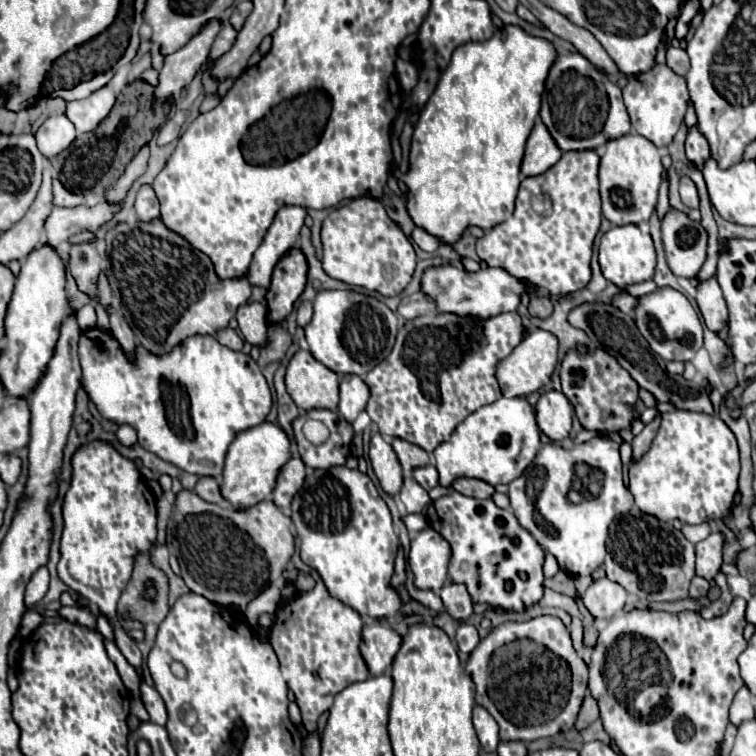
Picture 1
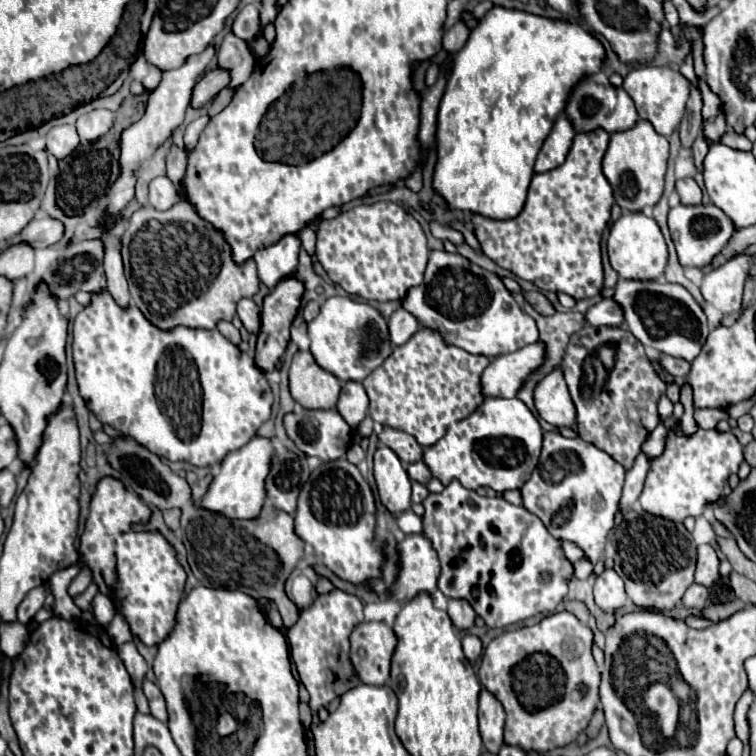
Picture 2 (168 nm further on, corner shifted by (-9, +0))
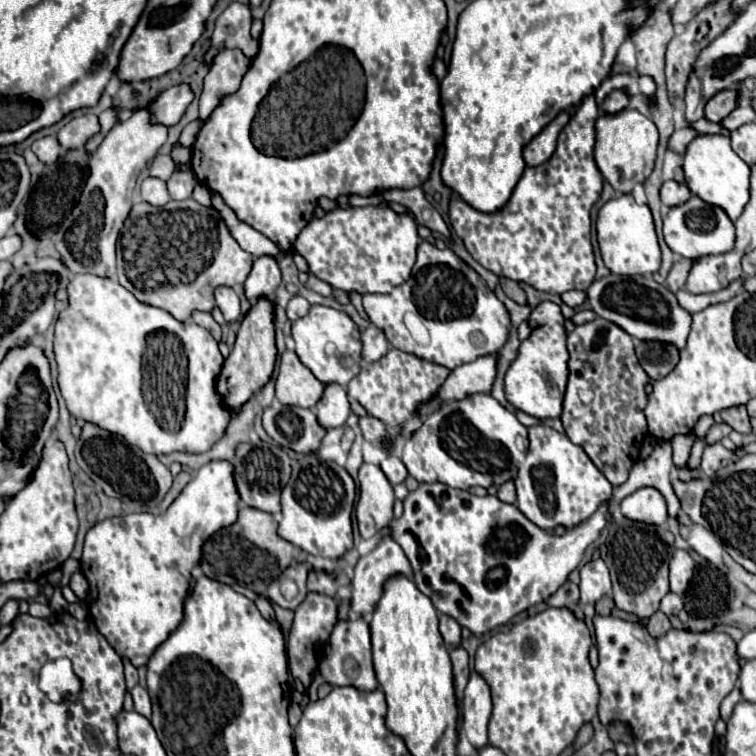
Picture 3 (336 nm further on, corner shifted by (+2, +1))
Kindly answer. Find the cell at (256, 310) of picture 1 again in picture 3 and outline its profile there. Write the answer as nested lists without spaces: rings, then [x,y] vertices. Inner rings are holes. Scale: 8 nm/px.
[[[216,287],[214,297],[216,297],[216,305],[220,307],[226,321],[240,319],[240,299],[232,287]]]

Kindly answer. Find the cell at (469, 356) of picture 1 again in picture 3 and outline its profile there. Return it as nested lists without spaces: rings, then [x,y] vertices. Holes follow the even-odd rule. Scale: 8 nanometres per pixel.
[[[392,347],[380,361],[372,365],[362,365],[360,373],[346,385],[346,391],[370,415],[384,421],[388,431],[394,431],[408,439],[422,425],[422,419],[416,415],[418,403],[434,397],[436,389],[444,383],[444,377],[448,377],[448,373],[450,371],[442,365],[420,361],[418,357],[412,357],[410,353]]]

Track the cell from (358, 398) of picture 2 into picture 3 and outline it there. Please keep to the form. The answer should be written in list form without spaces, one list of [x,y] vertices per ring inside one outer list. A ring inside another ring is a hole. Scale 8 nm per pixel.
[[[332,383],[324,389],[322,399],[316,403],[316,417],[324,429],[342,427],[350,415],[350,403],[344,387]]]

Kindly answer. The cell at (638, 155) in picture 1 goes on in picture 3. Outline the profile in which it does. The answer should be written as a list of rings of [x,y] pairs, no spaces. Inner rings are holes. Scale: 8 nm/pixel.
[[[622,109],[614,115],[600,115],[596,119],[596,145],[594,159],[604,179],[616,189],[616,193],[630,193],[636,183],[644,183],[654,169],[658,147],[658,131],[652,119],[636,109]]]

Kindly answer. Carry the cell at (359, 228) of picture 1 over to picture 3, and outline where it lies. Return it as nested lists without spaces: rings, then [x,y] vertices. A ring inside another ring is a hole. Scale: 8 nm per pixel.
[[[350,207],[350,209],[334,209],[326,213],[322,219],[312,219],[298,235],[294,243],[294,251],[298,251],[310,265],[310,273],[318,279],[330,283],[336,289],[346,293],[358,291],[364,293],[390,293],[396,285],[402,285],[412,271],[416,261],[416,221],[408,213],[394,213],[388,207]]]

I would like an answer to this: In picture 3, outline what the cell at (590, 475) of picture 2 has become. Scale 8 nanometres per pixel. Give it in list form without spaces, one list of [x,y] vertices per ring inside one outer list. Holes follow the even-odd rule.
[[[534,425],[528,427],[528,439],[530,445],[526,459],[516,475],[516,505],[540,529],[550,531],[558,525],[572,529],[596,513],[596,509],[612,495],[608,479],[596,469],[596,465],[592,465],[584,449],[574,445],[566,435],[552,427]]]

